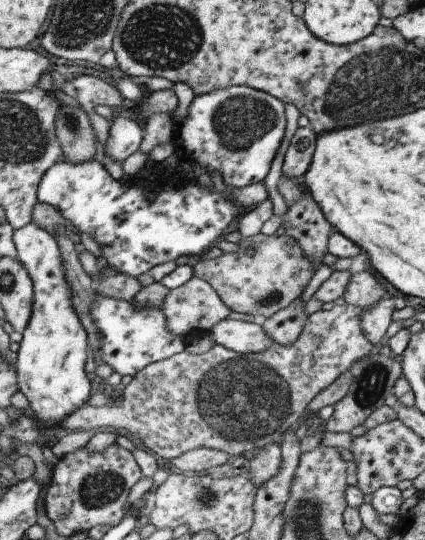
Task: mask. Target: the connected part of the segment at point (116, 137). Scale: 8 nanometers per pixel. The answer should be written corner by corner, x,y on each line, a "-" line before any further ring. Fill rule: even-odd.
116,117
111,122
111,130
105,143
105,151
110,159
122,164
128,155
135,153
142,140
142,128
136,120

